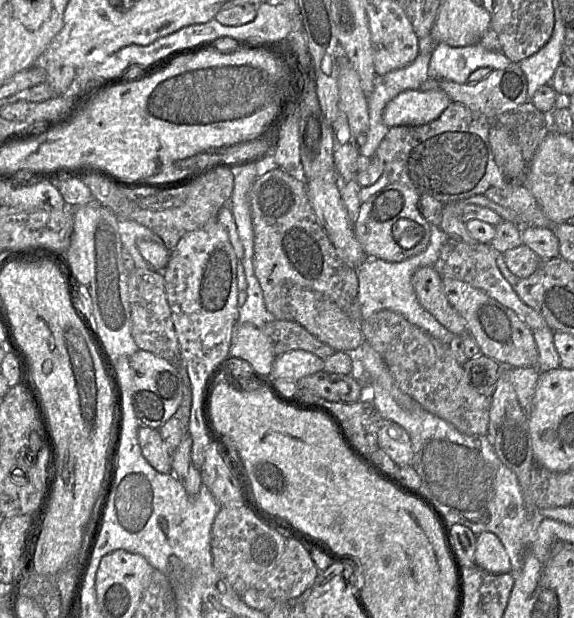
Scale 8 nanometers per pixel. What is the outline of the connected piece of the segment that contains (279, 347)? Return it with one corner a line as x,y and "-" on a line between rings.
275,319
266,324
262,331
272,341
276,357
290,351
303,350
325,360
335,353
333,348
316,339
295,321

